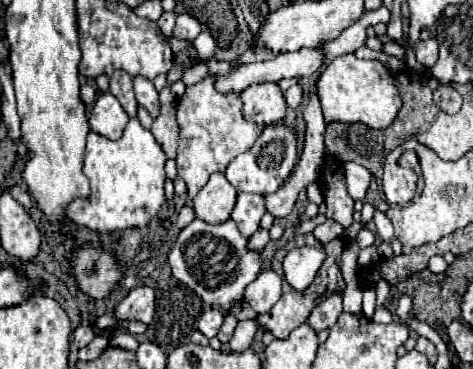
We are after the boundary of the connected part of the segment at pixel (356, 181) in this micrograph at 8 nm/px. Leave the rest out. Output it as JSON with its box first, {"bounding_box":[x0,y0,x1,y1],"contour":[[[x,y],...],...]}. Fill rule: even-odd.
{"bounding_box":[341,162,371,200],"contour":[[[343,162],[341,166],[343,176],[345,176],[345,184],[347,184],[347,192],[353,200],[363,200],[371,182],[371,172],[367,172],[367,168],[355,164],[355,162]]]}

